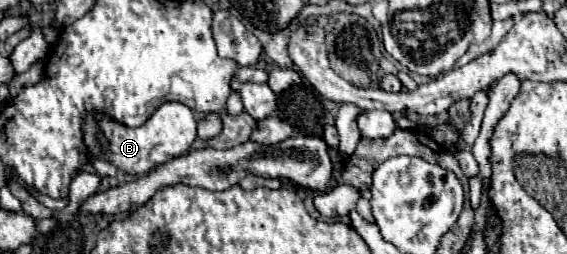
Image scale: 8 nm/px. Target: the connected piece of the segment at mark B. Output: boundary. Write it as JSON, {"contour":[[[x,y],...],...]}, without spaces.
{"contour":[[[163,103],[141,127],[119,125],[119,121],[111,121],[107,115],[87,113],[83,117],[83,143],[95,159],[113,163],[117,169],[129,175],[149,173],[157,165],[179,157],[189,151],[191,143],[197,137],[197,121],[189,107],[183,103]]]}

